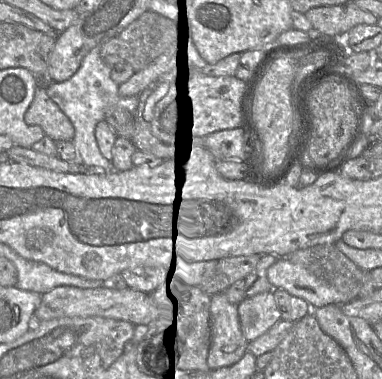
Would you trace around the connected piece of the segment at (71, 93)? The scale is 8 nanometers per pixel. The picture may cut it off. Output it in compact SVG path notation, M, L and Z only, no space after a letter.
M99 44L83 57L80 66L70 78L61 82L51 81L45 90L73 128L74 136L71 140L75 150L73 161L87 166L88 173L110 170L110 162L100 155L92 144L89 127L93 121L103 119L108 106L127 105L126 101L118 96L118 85L107 75L107 64L100 56Z

